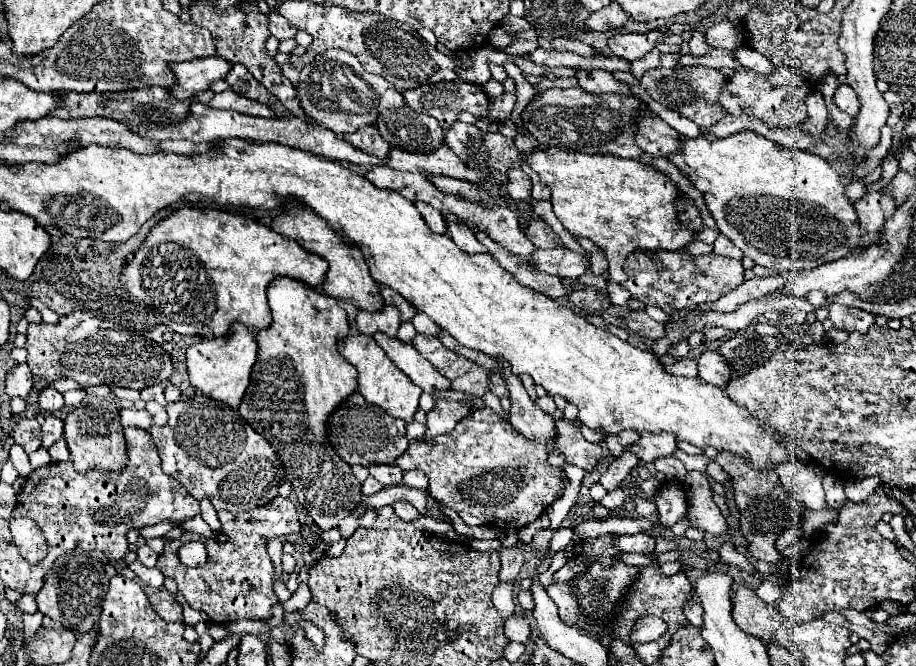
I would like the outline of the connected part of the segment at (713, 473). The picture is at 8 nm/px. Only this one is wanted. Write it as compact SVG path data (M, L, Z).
M711 462L709 466L707 466L707 474L715 480L715 482L721 482L721 484L727 484L727 482L731 482L731 476L717 464L717 462Z

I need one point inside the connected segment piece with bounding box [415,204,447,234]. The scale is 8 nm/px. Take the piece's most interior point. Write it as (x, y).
(433, 219)

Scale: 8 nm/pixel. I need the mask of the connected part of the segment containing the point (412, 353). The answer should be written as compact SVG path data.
M377 334L375 336L377 344L383 348L383 352L389 356L389 360L403 372L407 374L407 378L417 384L423 392L427 394L435 394L439 390L449 390L451 382L439 374L439 370L427 360L423 358L413 344L401 342L397 338L389 338L385 334Z

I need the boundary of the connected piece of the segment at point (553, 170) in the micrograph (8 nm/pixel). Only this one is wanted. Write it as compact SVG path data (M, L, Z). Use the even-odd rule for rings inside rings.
M547 148L529 154L527 162L541 176L541 182L551 188L553 212L561 224L571 234L593 240L605 252L611 282L627 280L623 262L633 250L683 250L695 238L693 230L683 228L677 218L675 202L683 192L669 176L647 168L639 160Z

